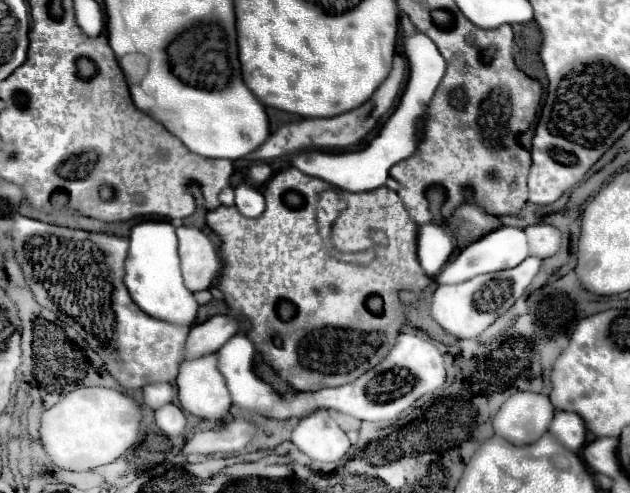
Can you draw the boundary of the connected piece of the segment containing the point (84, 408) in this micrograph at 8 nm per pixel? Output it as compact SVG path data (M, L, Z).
M76 388L42 412L40 442L52 464L64 470L84 472L114 462L136 444L140 440L140 418L138 404L118 390Z

